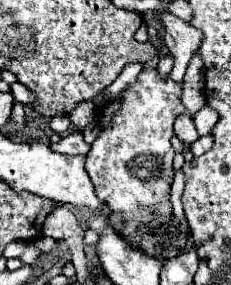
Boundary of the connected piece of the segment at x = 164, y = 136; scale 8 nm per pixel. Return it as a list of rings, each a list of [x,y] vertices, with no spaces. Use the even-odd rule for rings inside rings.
[[[144,67],[136,79],[134,85],[126,87],[120,97],[112,99],[106,105],[96,107],[96,123],[100,125],[100,133],[96,141],[92,143],[90,153],[86,155],[86,171],[96,187],[98,197],[106,203],[110,211],[124,213],[124,219],[130,221],[134,219],[136,223],[168,223],[172,215],[172,205],[170,205],[170,183],[174,177],[172,169],[172,159],[174,159],[174,149],[172,149],[172,125],[178,115],[182,115],[186,107],[182,105],[182,83],[172,81],[170,77],[160,77],[158,69],[148,69]],[[154,207],[156,211],[150,213],[148,209]]]

